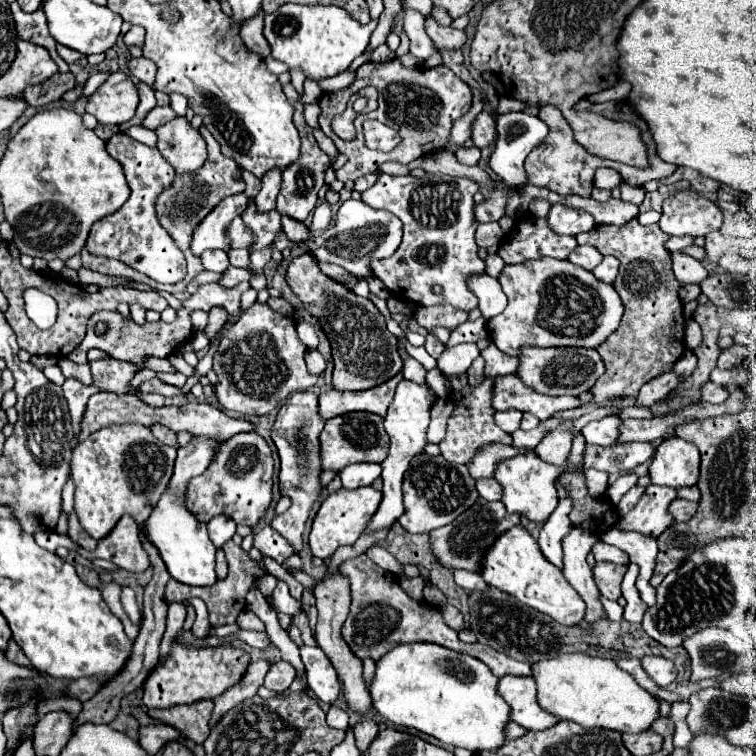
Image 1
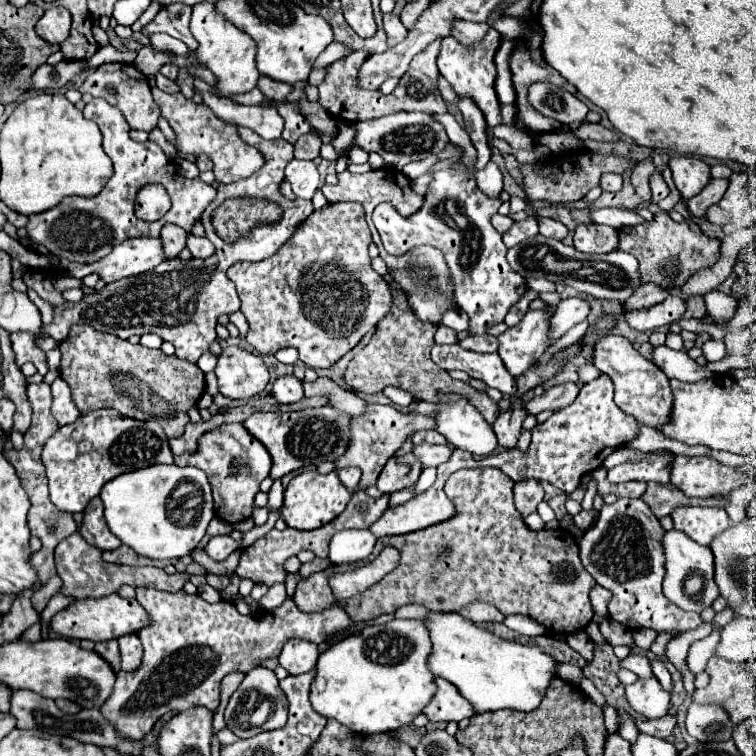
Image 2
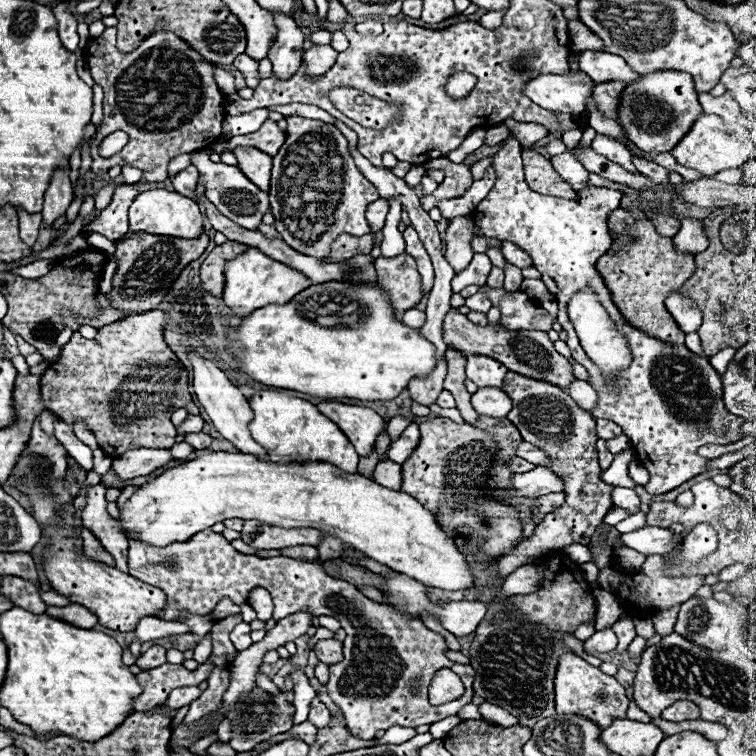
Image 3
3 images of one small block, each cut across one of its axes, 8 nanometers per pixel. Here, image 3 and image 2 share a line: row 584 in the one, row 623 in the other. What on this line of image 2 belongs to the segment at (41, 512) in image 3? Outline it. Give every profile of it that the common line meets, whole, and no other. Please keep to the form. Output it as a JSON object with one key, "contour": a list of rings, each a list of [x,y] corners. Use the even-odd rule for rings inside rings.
{"contour":[[[110,594],[98,600],[76,600],[66,610],[58,612],[52,618],[52,630],[70,640],[92,640],[92,642],[108,642],[126,634],[136,634],[150,624],[150,616],[140,608],[136,600],[120,598],[118,594]]]}

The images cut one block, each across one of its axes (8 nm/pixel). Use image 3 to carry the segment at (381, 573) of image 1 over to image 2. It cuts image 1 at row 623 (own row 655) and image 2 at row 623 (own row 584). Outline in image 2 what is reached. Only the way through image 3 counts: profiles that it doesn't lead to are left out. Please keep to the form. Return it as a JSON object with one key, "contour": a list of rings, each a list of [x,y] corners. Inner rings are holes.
{"contour":[[[138,588],[136,600],[152,618],[150,628],[144,628],[142,634],[138,634],[144,644],[142,668],[138,668],[138,672],[118,672],[114,692],[102,706],[104,716],[122,732],[122,736],[130,738],[146,736],[170,710],[182,712],[196,706],[216,710],[218,686],[226,674],[246,674],[264,660],[276,658],[290,638],[322,644],[354,624],[338,604],[318,614],[304,614],[290,598],[276,610],[264,612],[262,620],[242,616],[230,602],[208,604],[198,594],[166,594],[154,588]]]}

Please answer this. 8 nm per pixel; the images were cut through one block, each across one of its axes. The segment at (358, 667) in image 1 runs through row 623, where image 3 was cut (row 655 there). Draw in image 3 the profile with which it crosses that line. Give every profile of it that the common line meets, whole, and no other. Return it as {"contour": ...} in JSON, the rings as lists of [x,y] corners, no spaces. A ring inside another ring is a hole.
{"contour":[[[330,638],[330,640],[318,640],[318,644],[314,646],[320,662],[324,664],[338,664],[342,658],[344,658],[344,652],[342,652],[342,642]]]}

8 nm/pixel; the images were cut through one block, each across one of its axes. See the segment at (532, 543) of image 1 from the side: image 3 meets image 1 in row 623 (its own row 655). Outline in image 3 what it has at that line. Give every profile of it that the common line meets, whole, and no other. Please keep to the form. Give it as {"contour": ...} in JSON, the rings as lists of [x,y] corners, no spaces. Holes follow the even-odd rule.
{"contour":[[[566,652],[558,658],[556,676],[554,676],[554,700],[556,700],[556,712],[580,712],[586,718],[592,718],[600,728],[606,728],[610,720],[626,716],[628,710],[628,698],[624,694],[624,688],[616,682],[614,676],[608,676],[600,672],[600,668],[588,664],[574,652]]]}

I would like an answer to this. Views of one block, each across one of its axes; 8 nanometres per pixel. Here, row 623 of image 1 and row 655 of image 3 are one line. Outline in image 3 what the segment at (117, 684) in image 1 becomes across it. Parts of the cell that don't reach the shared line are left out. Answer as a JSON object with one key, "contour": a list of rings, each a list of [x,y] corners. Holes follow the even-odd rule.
{"contour":[[[152,646],[152,648],[148,648],[138,660],[136,660],[136,664],[142,668],[142,670],[150,670],[150,668],[158,668],[158,666],[162,666],[166,662],[166,648],[162,648],[162,646]]]}

